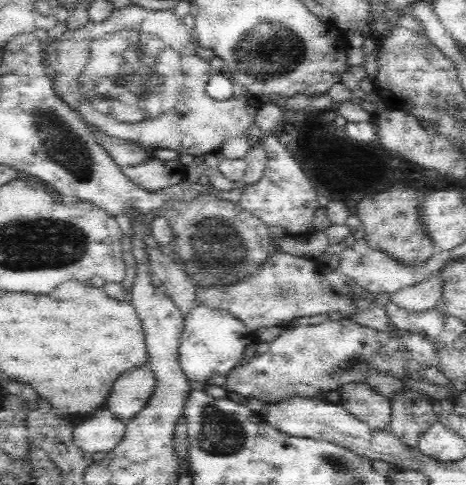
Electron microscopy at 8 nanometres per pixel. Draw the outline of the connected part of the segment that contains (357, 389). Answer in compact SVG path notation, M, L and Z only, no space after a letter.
M352 382L340 390L340 403L350 413L370 423L374 429L389 428L392 420L392 403L388 395L366 382Z

